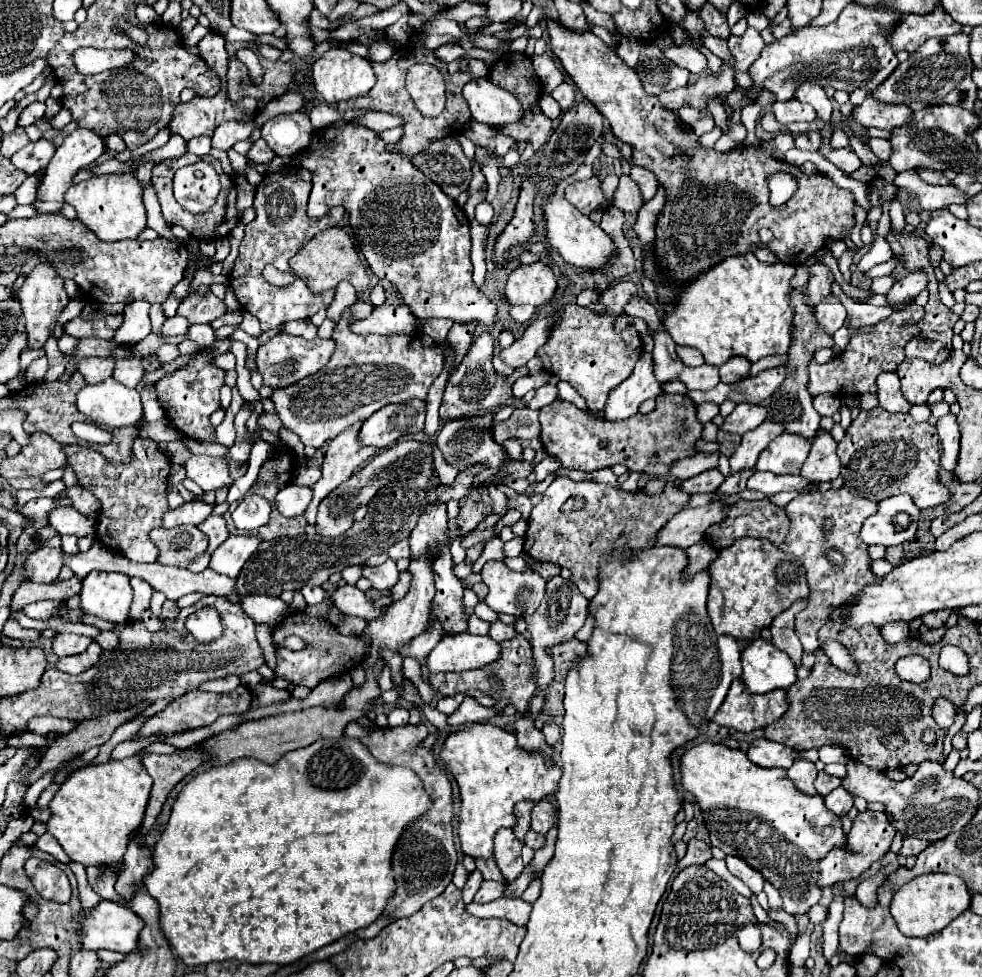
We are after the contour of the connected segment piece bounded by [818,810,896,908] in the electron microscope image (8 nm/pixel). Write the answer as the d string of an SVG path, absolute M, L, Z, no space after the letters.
M872 810L860 812L854 818L852 830L848 832L848 846L834 848L834 852L828 852L828 856L824 856L824 860L818 860L818 868L820 868L818 884L820 884L820 888L823 891L819 904L827 908L829 907L833 897L832 888L830 887L832 884L856 878L858 874L868 870L872 862L880 860L888 852L894 834L896 832L892 832L892 824L888 824L888 814L886 812L872 812Z

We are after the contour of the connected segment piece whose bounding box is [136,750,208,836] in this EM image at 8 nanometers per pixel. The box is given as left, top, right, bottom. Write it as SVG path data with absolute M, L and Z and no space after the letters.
M184 750L184 752L174 752L170 756L166 754L148 754L142 758L148 774L152 776L154 784L152 784L152 790L150 790L150 800L148 800L148 806L146 806L146 812L144 812L144 820L142 820L142 826L138 828L138 834L136 836L144 836L156 816L160 814L160 808L166 800L166 796L170 794L170 790L186 776L190 774L194 768L198 768L200 764L204 764L208 760L206 754L194 750Z

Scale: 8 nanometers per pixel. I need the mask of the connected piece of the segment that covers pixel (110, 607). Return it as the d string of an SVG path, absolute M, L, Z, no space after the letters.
M90 572L82 580L80 608L84 614L126 624L132 606L130 578L120 572Z

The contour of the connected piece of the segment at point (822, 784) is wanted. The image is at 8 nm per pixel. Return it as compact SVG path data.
M818 772L816 780L814 780L814 786L816 786L818 794L824 796L824 794L828 794L828 792L832 792L834 788L840 786L840 778L830 776L830 774L826 774L826 772Z

